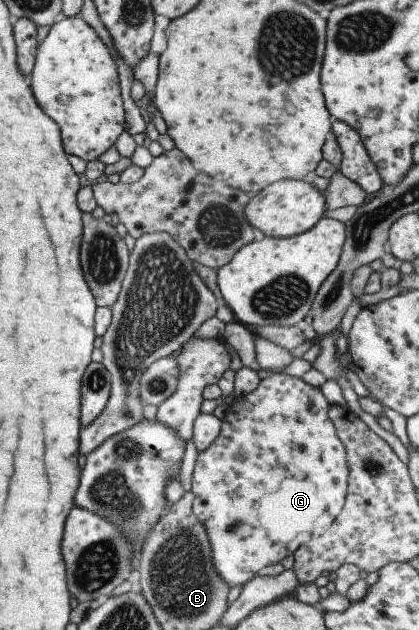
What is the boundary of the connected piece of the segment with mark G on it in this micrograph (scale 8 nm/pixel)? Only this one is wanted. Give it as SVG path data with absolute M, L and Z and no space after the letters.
M274 373L260 379L258 386L250 393L234 398L230 404L225 406L226 411L221 418L218 436L214 438L214 442L208 448L204 448L202 452L197 452L191 478L190 492L194 494L191 511L196 520L202 524L208 536L212 554L212 566L214 566L216 574L220 576L220 580L224 580L228 587L242 586L258 570L265 566L279 563L280 560L293 554L303 544L308 544L308 541L326 532L340 512L346 496L348 464L346 464L346 454L342 442L338 440L338 435L334 426L332 426L329 408L330 405L324 399L319 387L308 385L299 377Z

